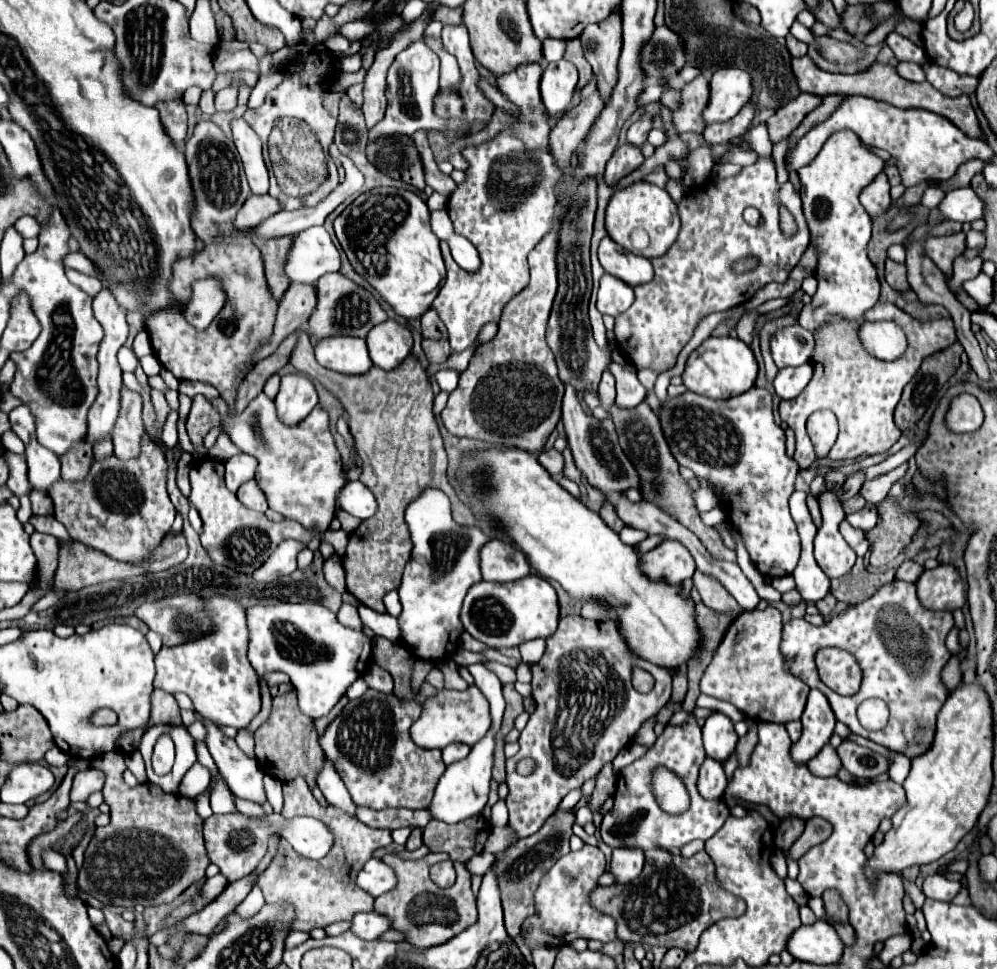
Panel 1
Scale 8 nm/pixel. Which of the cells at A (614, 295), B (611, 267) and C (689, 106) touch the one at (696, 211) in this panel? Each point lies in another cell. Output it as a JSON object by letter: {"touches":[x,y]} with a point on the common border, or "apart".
{"A":{"touches":[629,305]},"B":{"touches":[651,279]},"C":"apart"}

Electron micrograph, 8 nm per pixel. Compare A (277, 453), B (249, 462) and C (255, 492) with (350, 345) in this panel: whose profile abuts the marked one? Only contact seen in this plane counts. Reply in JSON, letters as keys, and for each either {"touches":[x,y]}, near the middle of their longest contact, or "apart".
{"A":"apart","B":"apart","C":"apart"}

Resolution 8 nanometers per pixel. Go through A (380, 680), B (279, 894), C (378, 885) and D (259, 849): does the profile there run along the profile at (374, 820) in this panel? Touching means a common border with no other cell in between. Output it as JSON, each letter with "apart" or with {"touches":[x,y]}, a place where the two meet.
{"A":"apart","B":{"touches":[369,825]},"C":"apart","D":"apart"}

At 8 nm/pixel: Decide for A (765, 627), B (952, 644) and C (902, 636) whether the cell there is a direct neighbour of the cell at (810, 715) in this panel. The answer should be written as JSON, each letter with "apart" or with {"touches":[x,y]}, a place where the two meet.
{"A":{"touches":[805,704]},"B":"apart","C":{"touches":[828,701]}}

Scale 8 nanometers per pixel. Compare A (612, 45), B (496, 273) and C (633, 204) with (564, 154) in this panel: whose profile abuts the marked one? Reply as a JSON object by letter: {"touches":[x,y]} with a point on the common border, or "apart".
{"A":{"touches":[601,98]},"B":{"touches":[550,152]},"C":"apart"}

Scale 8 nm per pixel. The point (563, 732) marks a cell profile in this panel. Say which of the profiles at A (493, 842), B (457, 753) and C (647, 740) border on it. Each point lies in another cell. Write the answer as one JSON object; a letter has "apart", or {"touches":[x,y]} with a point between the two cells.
{"A":{"touches":[513,833]},"B":"apart","C":{"touches":[641,726]}}

